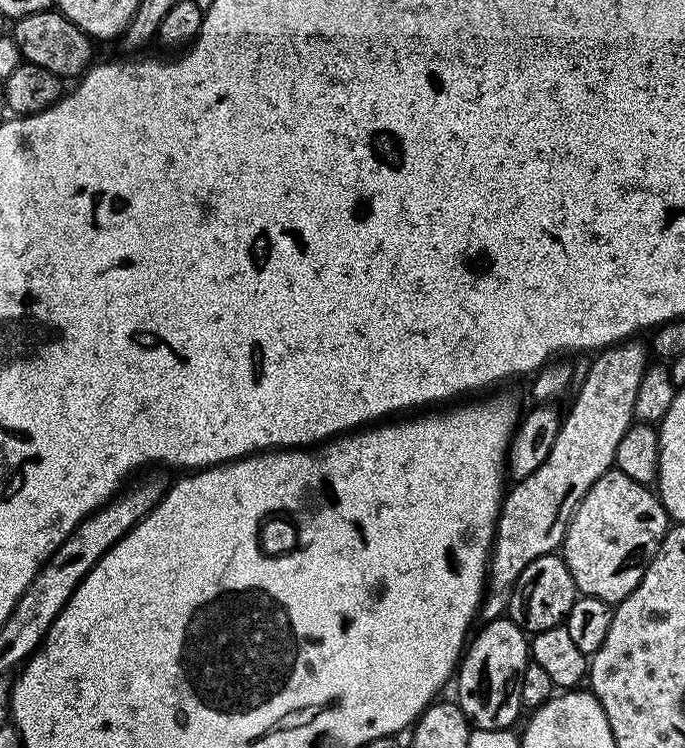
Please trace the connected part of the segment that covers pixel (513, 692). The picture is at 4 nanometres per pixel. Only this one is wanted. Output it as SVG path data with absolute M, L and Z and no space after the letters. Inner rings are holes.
M507 618L489 620L483 627L477 636L475 633L471 637L462 653L454 676L455 699L473 729L511 729L522 713L522 674L530 662L530 640L514 621Z

